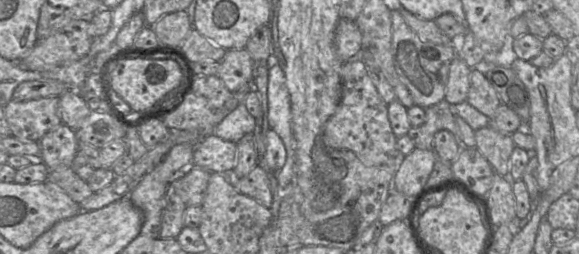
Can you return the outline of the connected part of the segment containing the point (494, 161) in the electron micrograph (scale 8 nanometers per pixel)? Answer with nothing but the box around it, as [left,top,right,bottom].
[475,126,515,176]

